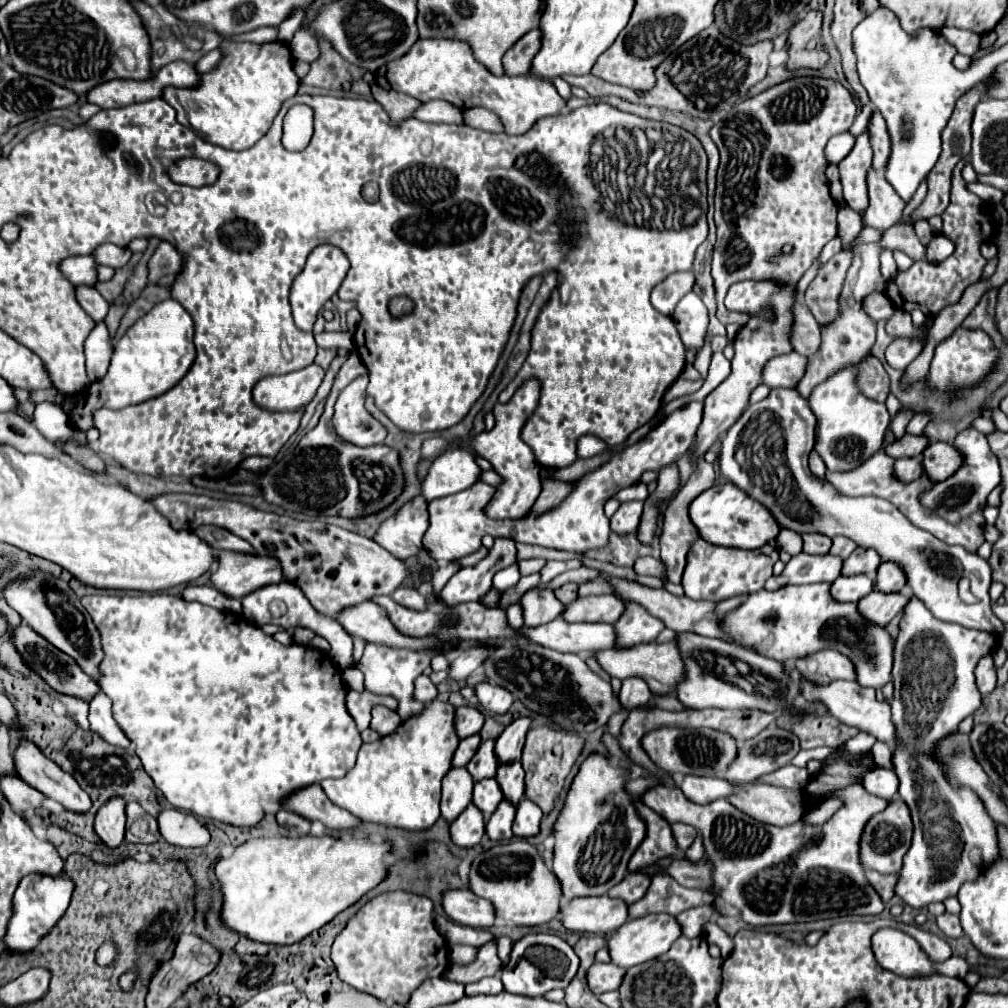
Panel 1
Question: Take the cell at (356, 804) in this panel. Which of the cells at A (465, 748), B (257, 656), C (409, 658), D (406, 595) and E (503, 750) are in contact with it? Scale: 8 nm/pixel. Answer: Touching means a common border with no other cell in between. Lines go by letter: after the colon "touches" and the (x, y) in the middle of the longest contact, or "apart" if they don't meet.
A: touches (454, 753)
B: touches (349, 771)
C: touches (416, 715)
D: apart
E: apart

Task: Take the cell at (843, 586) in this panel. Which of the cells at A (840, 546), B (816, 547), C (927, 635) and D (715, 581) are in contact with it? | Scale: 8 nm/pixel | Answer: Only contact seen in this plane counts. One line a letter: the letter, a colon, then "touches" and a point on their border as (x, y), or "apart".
A: apart
B: apart
C: apart
D: apart

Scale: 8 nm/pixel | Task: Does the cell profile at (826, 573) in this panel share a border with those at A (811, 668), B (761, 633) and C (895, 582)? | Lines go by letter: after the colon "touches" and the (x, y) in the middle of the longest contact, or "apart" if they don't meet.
A: apart
B: touches (795, 585)
C: apart

